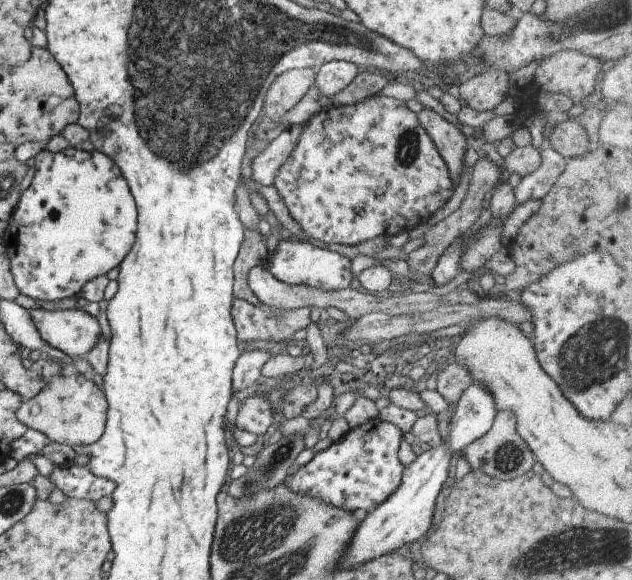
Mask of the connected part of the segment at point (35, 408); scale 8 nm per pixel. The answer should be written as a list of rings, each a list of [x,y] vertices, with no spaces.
[[[71,370],[44,384],[44,390],[40,390],[40,394],[36,394],[34,398],[22,401],[20,408],[16,410],[16,418],[26,429],[40,432],[50,442],[72,448],[74,445],[94,444],[102,437],[106,408],[103,391],[92,380],[86,380],[84,376]]]

